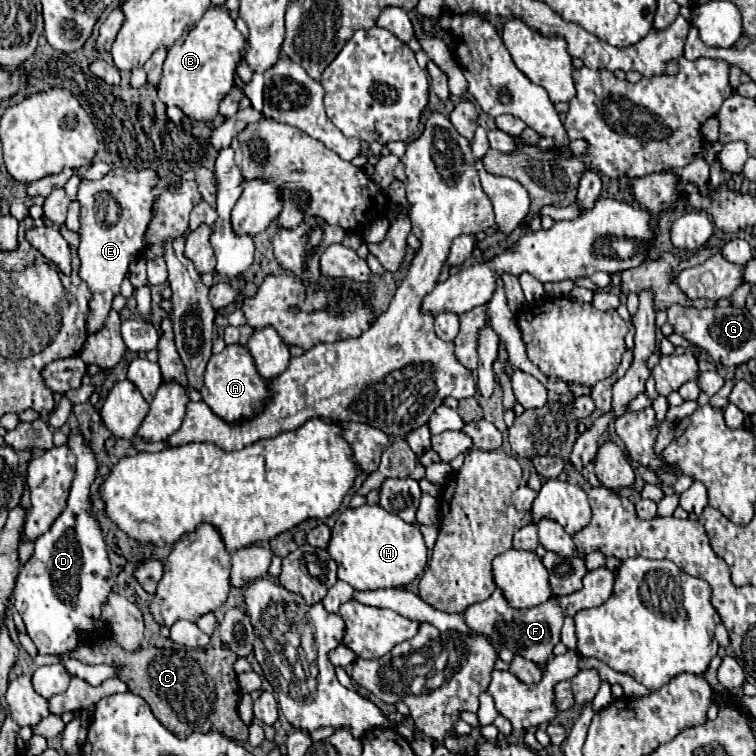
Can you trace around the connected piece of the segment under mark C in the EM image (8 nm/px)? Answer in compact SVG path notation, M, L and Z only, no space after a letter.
M100 640L92 646L84 646L84 650L72 650L72 654L66 654L70 658L78 658L84 664L122 664L118 670L120 680L124 680L136 696L142 696L148 706L152 708L152 714L178 738L186 738L192 732L208 732L208 730L220 730L222 734L228 734L228 738L236 742L246 742L248 740L248 726L240 720L238 716L238 700L240 700L240 690L236 682L236 672L234 672L234 662L236 654L228 648L206 648L206 650L188 650L188 648L140 648L138 652L126 652L120 648L114 640Z

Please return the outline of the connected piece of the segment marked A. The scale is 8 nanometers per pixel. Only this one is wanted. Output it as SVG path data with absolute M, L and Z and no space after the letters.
M226 346L224 352L210 358L200 394L214 414L224 418L226 422L238 422L242 418L252 418L256 412L260 412L264 400L270 396L270 390L268 382L260 378L250 352L244 346Z

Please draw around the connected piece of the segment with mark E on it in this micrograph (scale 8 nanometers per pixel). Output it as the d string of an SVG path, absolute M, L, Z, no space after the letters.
M112 168L102 180L82 180L80 190L78 190L78 202L80 202L80 278L88 284L92 292L92 302L90 302L90 316L88 316L88 332L94 334L100 330L104 324L104 318L112 310L112 298L120 292L120 284L128 274L130 262L140 258L140 250L144 248L144 238L146 238L146 228L148 222L152 220L152 204L154 204L154 194L152 186L156 184L156 174L152 170L142 170L142 172L128 172L124 168Z

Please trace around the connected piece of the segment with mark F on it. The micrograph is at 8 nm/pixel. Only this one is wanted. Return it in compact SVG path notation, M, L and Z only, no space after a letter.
M496 590L484 602L468 606L464 610L464 620L476 634L482 634L492 644L496 644L496 648L508 648L514 654L528 658L536 664L546 664L548 658L552 656L552 648L560 640L560 628L564 622L564 614L560 614L560 606L556 606L554 598L550 598L548 602L536 608L512 610L508 602L504 602L504 596L500 594L500 590Z

